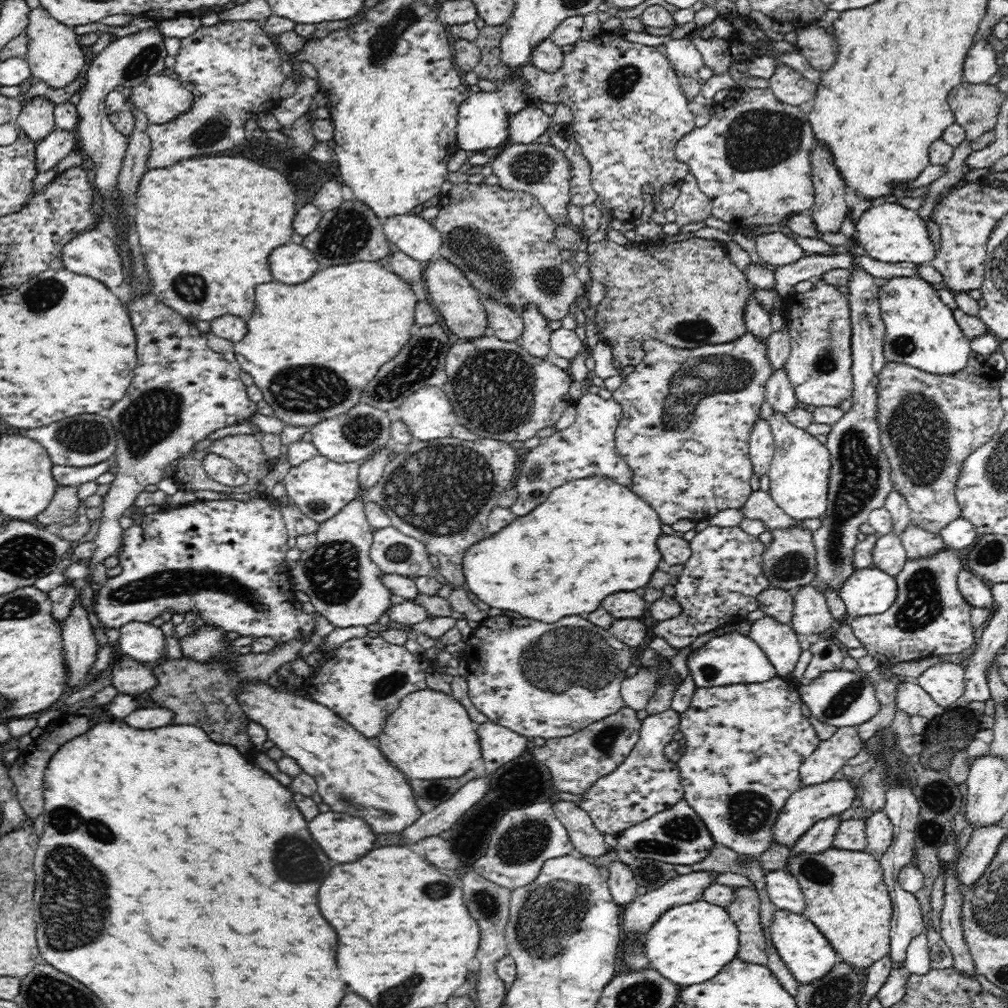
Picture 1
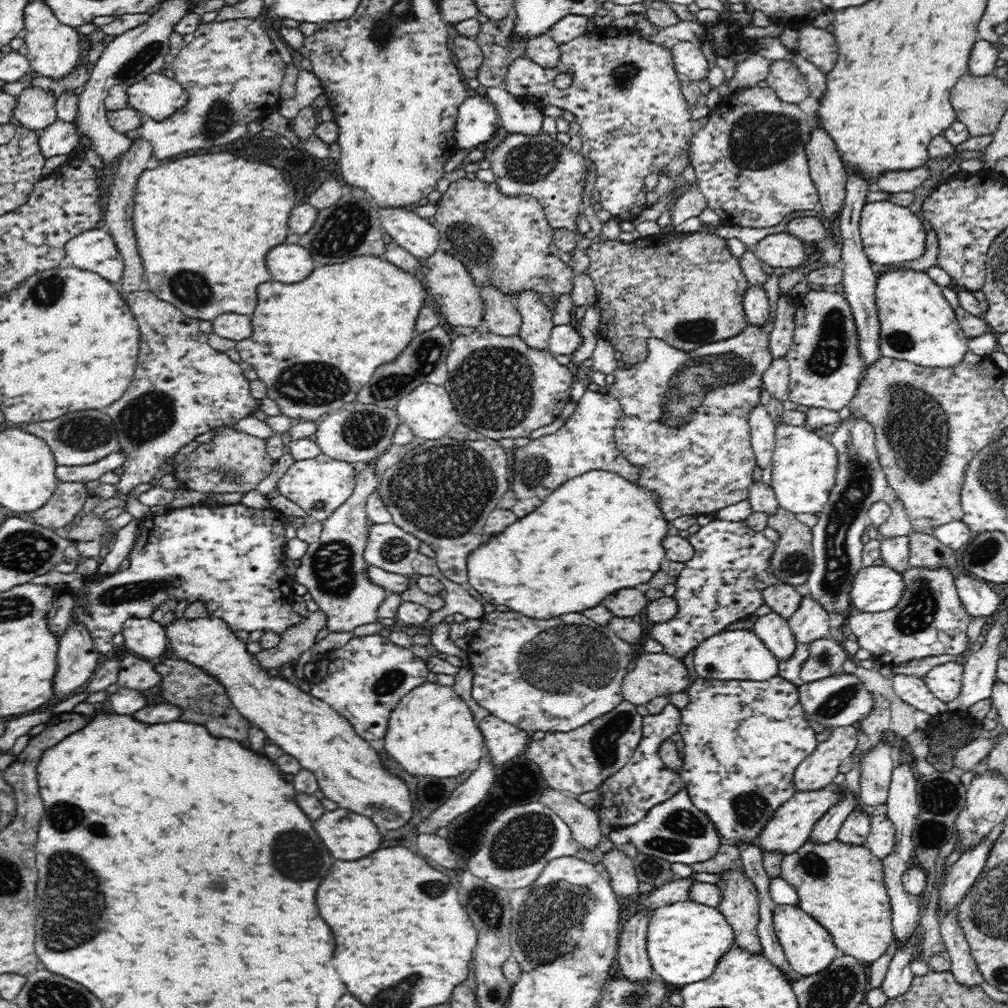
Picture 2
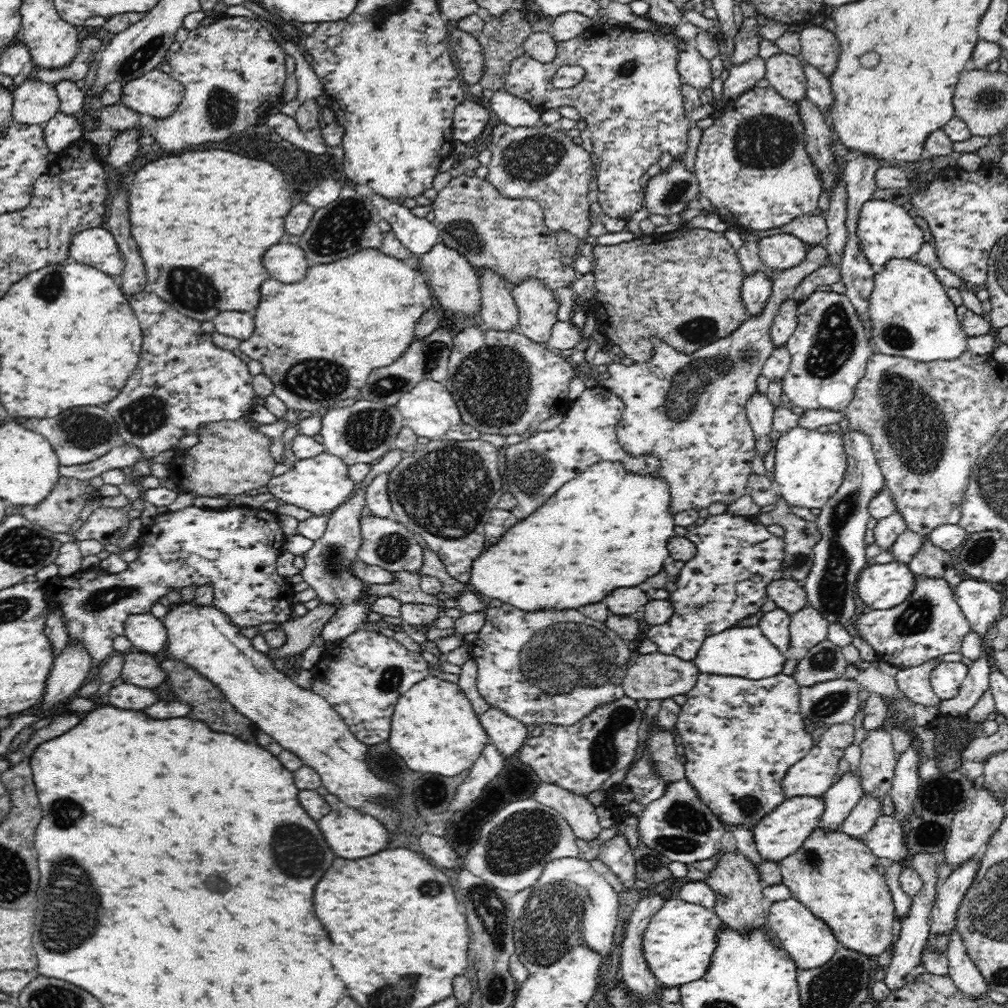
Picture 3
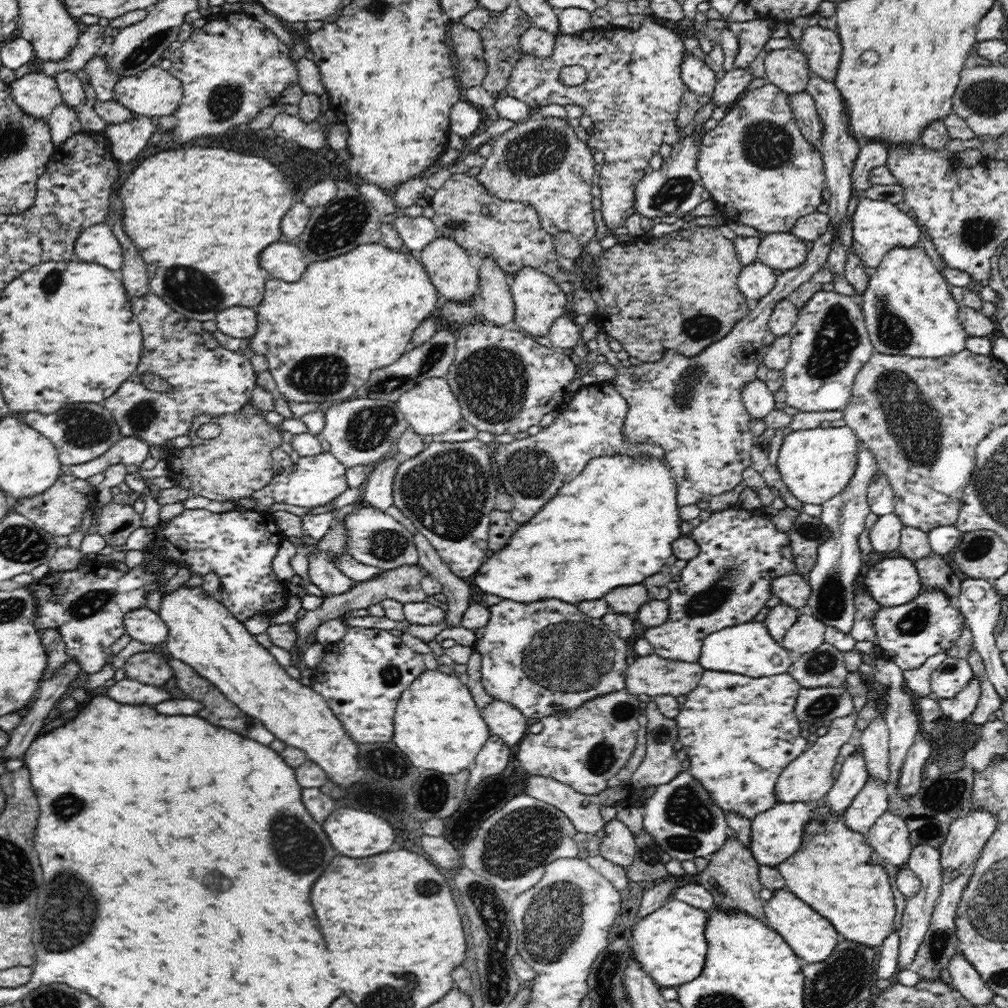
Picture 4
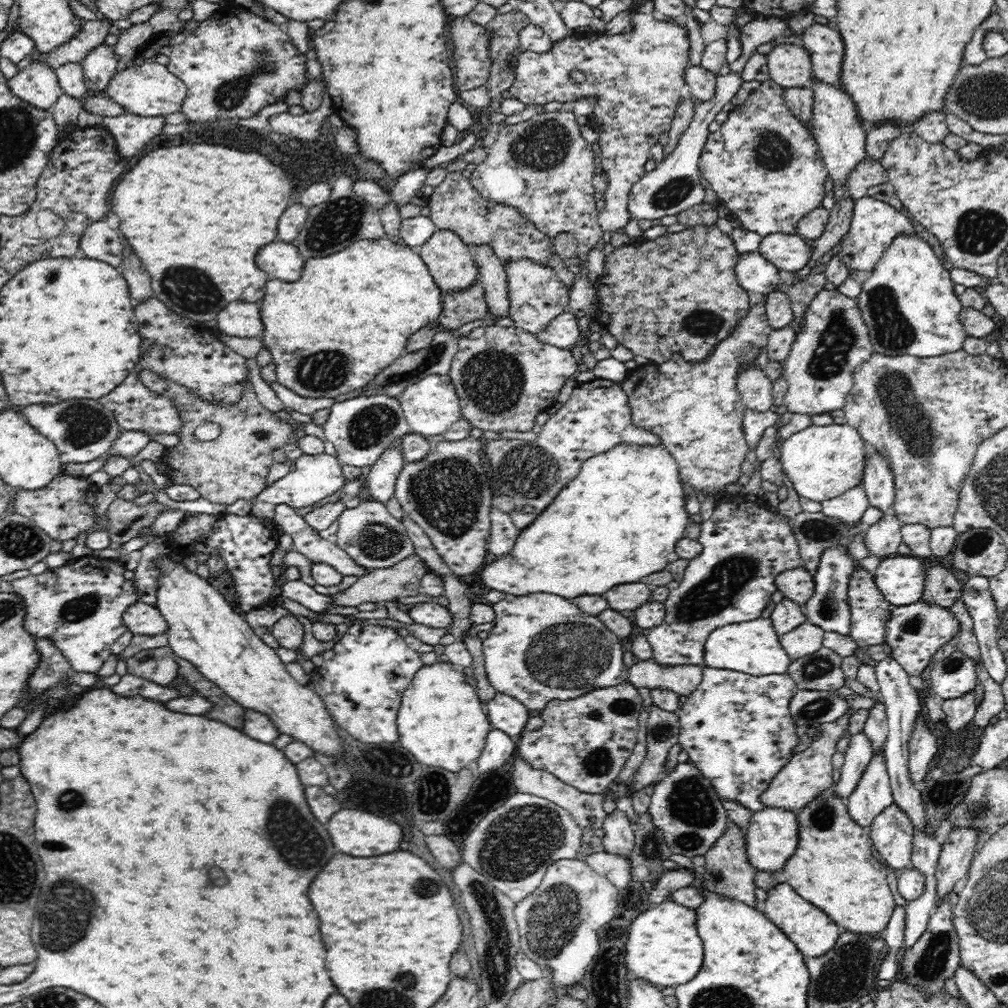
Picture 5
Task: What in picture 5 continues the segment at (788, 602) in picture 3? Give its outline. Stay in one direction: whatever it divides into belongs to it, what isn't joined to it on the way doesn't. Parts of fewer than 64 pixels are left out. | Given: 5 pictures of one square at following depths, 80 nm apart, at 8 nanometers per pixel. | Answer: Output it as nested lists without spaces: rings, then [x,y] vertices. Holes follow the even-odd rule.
[[[800,567],[780,574],[775,579],[775,586],[778,594],[782,594],[783,597],[800,606],[806,604],[815,592],[812,574]]]

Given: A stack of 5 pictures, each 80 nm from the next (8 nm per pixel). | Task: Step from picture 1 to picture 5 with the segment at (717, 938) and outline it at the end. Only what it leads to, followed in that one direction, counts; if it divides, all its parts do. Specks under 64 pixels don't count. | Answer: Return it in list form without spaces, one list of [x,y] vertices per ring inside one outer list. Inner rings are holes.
[[[666,900],[640,913],[629,928],[625,957],[630,975],[640,976],[650,985],[665,989],[676,988],[698,974],[705,950],[697,929],[696,909]]]

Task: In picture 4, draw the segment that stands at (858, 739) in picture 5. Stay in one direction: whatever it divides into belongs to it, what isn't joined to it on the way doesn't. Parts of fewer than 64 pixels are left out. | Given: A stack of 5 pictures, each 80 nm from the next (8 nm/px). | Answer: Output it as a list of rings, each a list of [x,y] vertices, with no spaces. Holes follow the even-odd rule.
[[[862,754],[846,758],[832,789],[823,799],[823,803],[828,805],[828,809],[834,817],[842,818],[845,810],[851,806],[852,801],[866,786],[867,779],[866,761]]]

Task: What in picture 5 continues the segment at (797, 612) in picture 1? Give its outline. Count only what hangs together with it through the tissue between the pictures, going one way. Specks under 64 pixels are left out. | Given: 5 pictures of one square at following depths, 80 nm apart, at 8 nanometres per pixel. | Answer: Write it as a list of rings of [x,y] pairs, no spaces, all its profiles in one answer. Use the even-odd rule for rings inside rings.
[[[806,619],[800,626],[792,628],[790,632],[780,636],[779,642],[790,659],[796,661],[806,656],[812,656],[822,648],[824,631],[823,628]]]

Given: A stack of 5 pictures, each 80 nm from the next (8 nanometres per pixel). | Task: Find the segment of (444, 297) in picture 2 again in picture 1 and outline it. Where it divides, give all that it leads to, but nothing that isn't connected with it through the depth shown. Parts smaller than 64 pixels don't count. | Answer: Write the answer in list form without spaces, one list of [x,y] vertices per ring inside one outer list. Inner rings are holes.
[[[437,257],[424,266],[425,281],[428,285],[426,299],[434,306],[449,328],[451,333],[456,333],[460,341],[486,337],[486,329],[489,327],[487,313],[485,312],[482,296],[478,290],[464,277],[464,273],[452,263]]]

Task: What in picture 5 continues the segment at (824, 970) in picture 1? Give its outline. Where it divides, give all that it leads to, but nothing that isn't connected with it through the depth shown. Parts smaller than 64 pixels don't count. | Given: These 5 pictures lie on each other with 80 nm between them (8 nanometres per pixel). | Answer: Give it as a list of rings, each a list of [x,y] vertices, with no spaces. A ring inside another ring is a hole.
[[[784,882],[767,890],[766,900],[762,903],[762,911],[770,922],[774,923],[802,953],[812,958],[826,954],[836,944],[842,930],[824,911],[800,897],[792,887]]]

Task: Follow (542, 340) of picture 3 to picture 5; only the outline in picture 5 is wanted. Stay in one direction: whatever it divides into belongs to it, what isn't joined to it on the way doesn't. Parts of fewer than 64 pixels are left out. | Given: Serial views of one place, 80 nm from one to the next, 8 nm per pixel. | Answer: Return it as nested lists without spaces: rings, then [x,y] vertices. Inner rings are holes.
[[[520,259],[505,266],[507,274],[510,318],[515,326],[529,333],[540,336],[542,331],[560,314],[569,310],[568,291],[560,278],[550,269],[530,259]]]

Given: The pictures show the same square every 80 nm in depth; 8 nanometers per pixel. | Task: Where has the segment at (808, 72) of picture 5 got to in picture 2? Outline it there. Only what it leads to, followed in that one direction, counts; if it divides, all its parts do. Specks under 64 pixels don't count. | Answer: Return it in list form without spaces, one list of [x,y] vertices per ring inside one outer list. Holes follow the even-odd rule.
[[[788,60],[772,62],[766,82],[780,101],[799,105],[811,96],[810,86],[800,70]]]

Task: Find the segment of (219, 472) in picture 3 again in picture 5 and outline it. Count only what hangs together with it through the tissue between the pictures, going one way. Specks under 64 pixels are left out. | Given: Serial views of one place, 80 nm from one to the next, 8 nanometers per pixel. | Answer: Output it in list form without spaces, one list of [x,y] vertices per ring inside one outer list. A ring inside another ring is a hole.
[[[140,371],[139,377],[144,386],[161,396],[169,398],[179,408],[183,420],[180,432],[177,434],[180,437],[180,444],[174,448],[166,448],[161,460],[167,466],[166,474],[174,485],[187,484],[196,489],[202,498],[206,498],[206,500],[210,500],[214,504],[225,504],[227,506],[240,499],[254,500],[256,494],[266,488],[266,478],[268,478],[270,466],[273,465],[272,452],[276,448],[286,446],[288,442],[291,442],[290,440],[294,435],[288,422],[278,419],[274,413],[262,407],[262,404],[256,399],[251,383],[245,386],[240,402],[222,407],[222,405],[212,405],[212,403],[202,401],[202,399],[194,399],[194,393],[190,393],[186,387],[166,380],[155,372]],[[205,422],[216,422],[220,426],[221,432],[216,439],[202,441],[194,435],[194,430]]]

